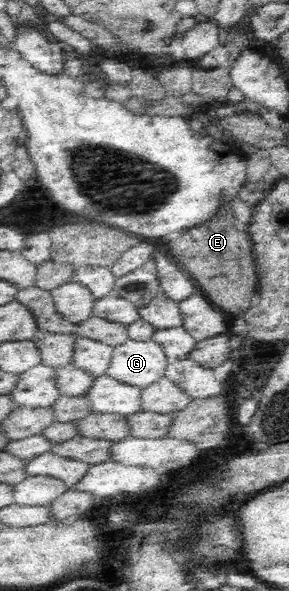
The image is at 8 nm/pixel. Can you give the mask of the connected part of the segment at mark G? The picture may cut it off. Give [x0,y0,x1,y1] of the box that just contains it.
[107,339,167,390]

